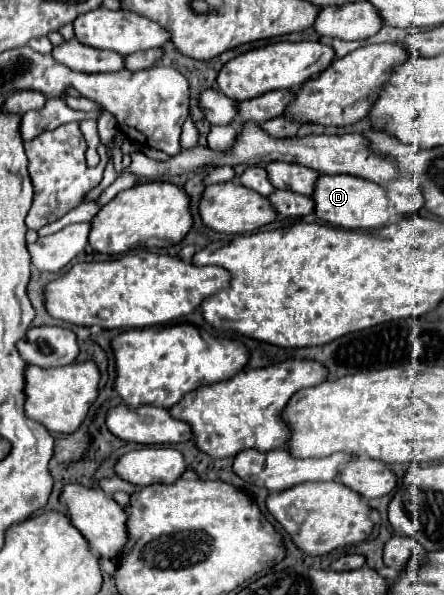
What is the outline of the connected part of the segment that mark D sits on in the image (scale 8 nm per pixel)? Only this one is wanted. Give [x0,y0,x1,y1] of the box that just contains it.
[313,174,391,230]

